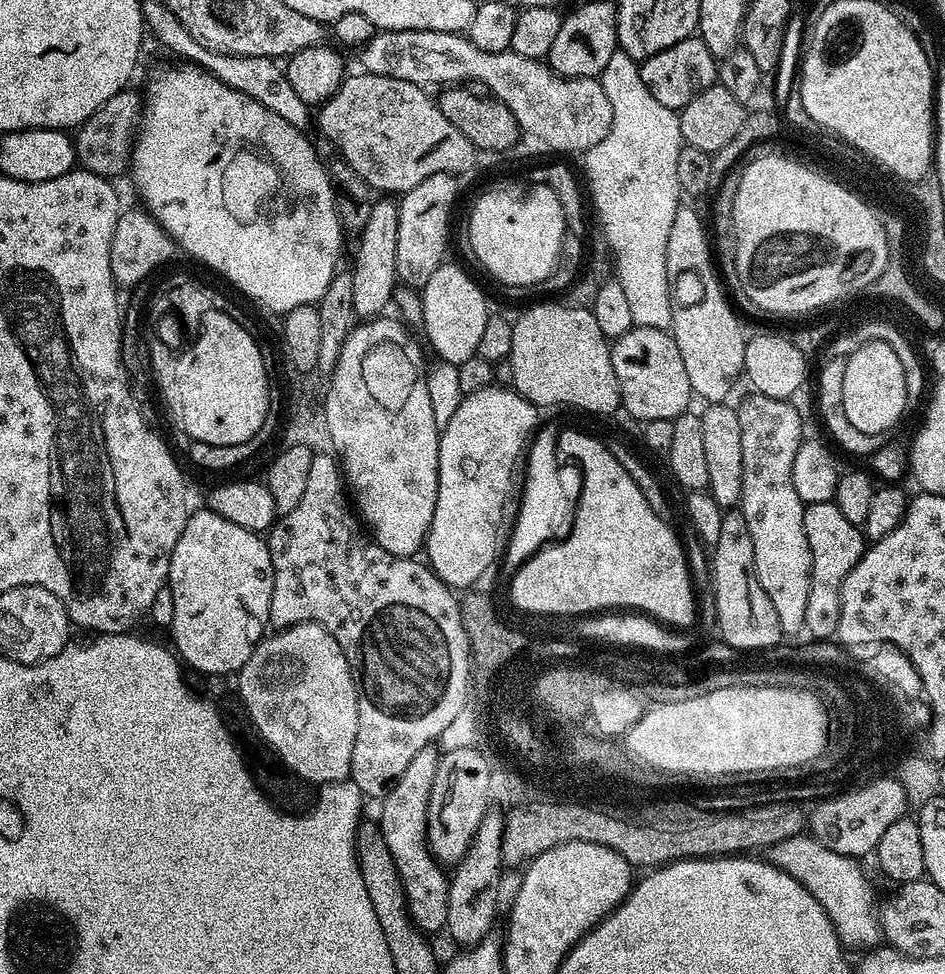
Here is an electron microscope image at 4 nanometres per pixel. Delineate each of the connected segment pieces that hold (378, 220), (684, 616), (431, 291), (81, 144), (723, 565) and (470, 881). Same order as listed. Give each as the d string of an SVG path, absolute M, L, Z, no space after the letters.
M380 198L373 203L366 226L358 234L360 245L356 248L356 268L351 269L354 282L354 310L357 317L376 318L384 307L391 305L398 286L396 259L398 258L399 203L392 198Z
M607 448L600 458L594 458L590 462L590 466L588 466L588 473L584 475L582 490L578 500L576 523L572 525L568 535L559 542L552 542L540 548L511 577L512 600L517 605L512 604L521 613L574 616L577 614L592 614L597 610L635 610L637 613L645 613L668 626L688 624L692 619L695 621L698 616L698 601L694 595L694 585L688 571L688 558L684 555L684 544L682 540L676 537L675 530L667 524L668 522L665 517L654 514L654 510L650 510L650 502L646 502L646 494L642 494L642 490L638 490L638 482L634 482L634 478L630 478L630 474L626 474L626 466L622 466L622 462L618 462L618 458L614 458L614 454Z
M441 263L430 282L422 289L424 297L424 331L428 344L437 352L439 359L448 364L464 366L468 359L473 359L482 339L482 330L486 327L490 315L488 300L484 292L456 264Z
M125 90L114 94L90 118L86 118L74 132L76 159L79 167L105 178L116 178L120 171L130 164L132 146L142 115L142 96L139 91Z
M739 510L725 511L718 542L710 548L710 575L716 599L714 624L720 627L719 639L729 649L756 652L759 648L772 648L782 640L778 614L754 570L754 538L750 538L750 526L746 526L746 518Z
M489 810L478 826L478 834L470 842L466 854L450 872L448 881L448 905L446 906L446 932L460 946L477 944L492 931L496 911L500 908L500 871L505 871L502 862L502 834L505 813Z

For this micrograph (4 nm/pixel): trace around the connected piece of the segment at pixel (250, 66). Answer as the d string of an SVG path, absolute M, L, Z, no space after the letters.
M204 47L204 56L200 56L197 67L204 68L214 74L224 85L230 86L239 92L262 102L264 108L272 109L278 113L280 118L285 118L286 122L300 131L305 131L307 125L311 125L312 116L310 106L302 102L290 85L287 73L283 67L273 57L258 55L224 55L212 52L208 47Z

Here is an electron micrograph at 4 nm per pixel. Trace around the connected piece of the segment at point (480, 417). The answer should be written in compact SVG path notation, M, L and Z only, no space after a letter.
M489 386L490 388L480 388L477 392L470 391L463 397L458 410L450 418L450 422L442 429L440 433L440 449L438 450L438 498L434 506L434 518L430 522L428 530L428 539L425 540L423 551L428 552L426 563L429 568L435 572L438 579L453 590L468 590L473 587L472 584L492 563L494 565L501 559L502 553L508 544L508 537L512 532L512 525L516 520L516 514L520 508L520 498L522 485L525 477L526 453L529 450L529 441L532 440L534 433L538 428L536 422L537 405L530 403L525 396L511 387Z

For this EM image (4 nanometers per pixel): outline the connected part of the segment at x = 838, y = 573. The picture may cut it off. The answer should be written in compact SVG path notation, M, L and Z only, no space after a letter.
M832 500L814 502L804 509L806 542L810 542L812 565L810 566L810 595L806 602L806 622L804 632L812 640L827 641L835 637L840 617L840 595L842 582L850 570L862 558L866 547L866 537L861 525L849 522L842 510Z

